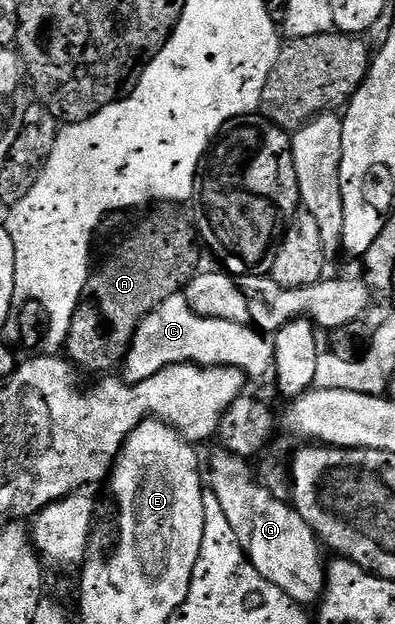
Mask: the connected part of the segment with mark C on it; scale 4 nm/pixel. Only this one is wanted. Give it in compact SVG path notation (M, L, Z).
M183 293L170 296L142 320L124 361L123 379L139 384L169 365L194 363L203 367L239 368L251 379L268 376L274 363L274 343L257 329L228 319L198 315Z

